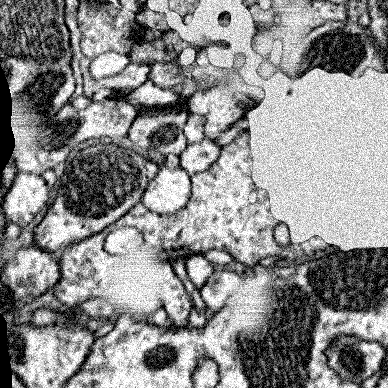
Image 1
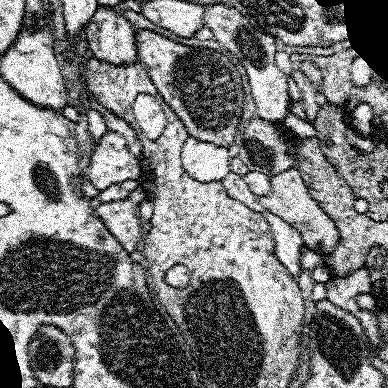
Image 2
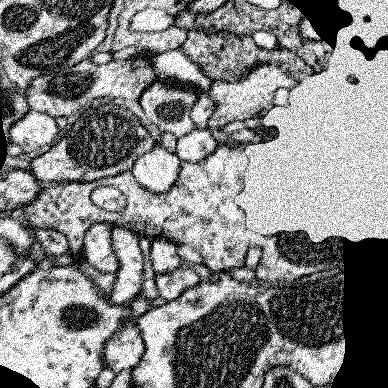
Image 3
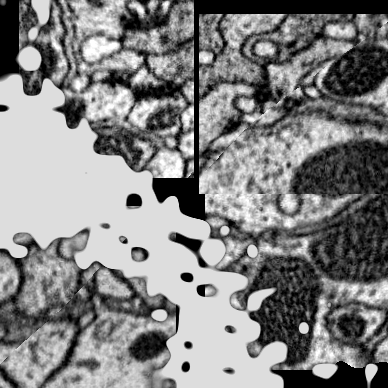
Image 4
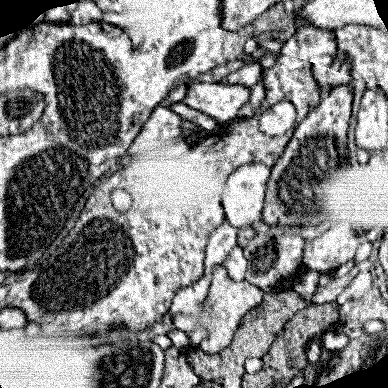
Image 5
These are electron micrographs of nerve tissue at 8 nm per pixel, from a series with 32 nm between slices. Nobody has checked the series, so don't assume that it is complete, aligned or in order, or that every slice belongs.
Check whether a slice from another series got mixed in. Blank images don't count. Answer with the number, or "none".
none

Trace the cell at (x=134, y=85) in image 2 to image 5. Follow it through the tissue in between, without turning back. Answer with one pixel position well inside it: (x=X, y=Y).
(x=290, y=78)

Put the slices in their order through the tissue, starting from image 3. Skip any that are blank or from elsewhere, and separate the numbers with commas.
3, 1, 4, 5, 2

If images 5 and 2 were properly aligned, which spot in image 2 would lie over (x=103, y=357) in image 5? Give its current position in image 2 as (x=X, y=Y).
(x=316, y=351)

